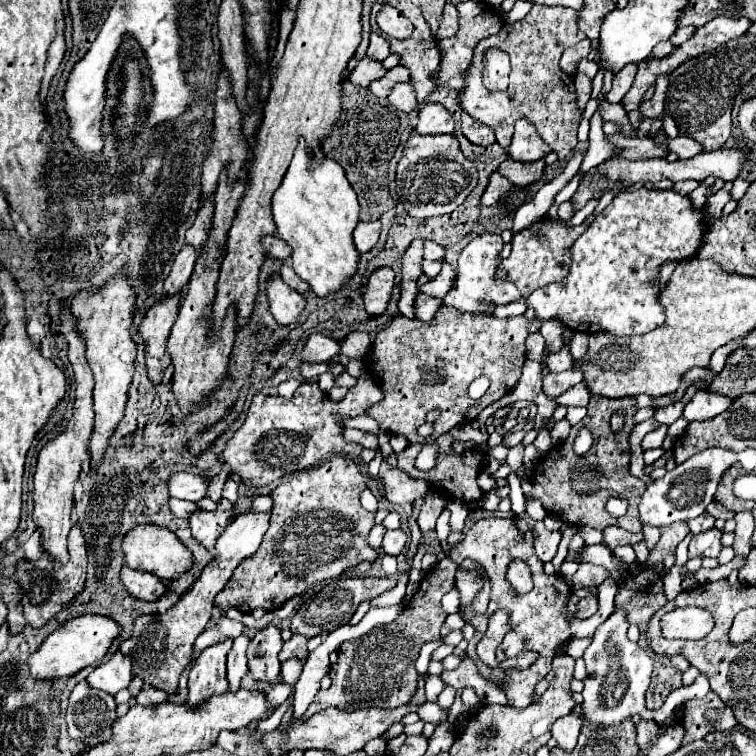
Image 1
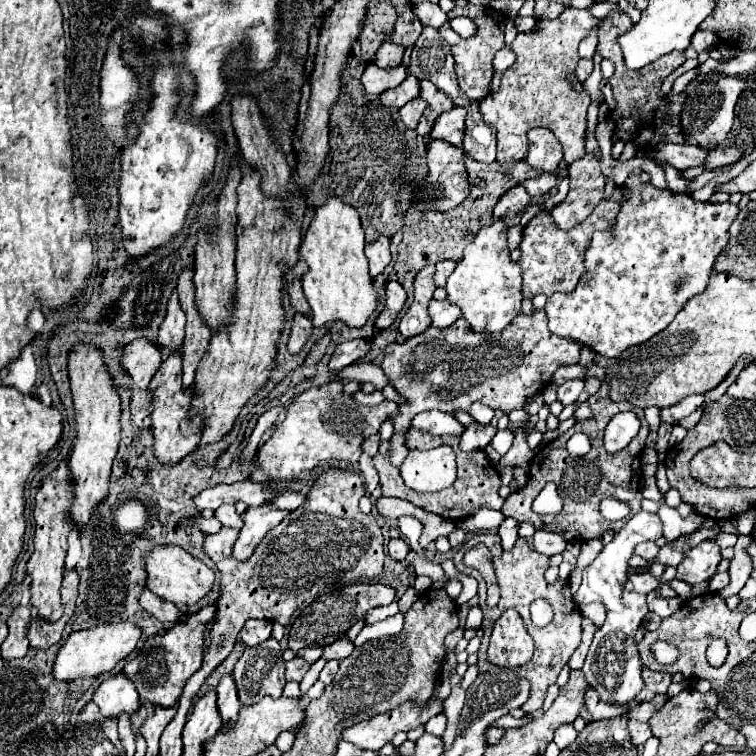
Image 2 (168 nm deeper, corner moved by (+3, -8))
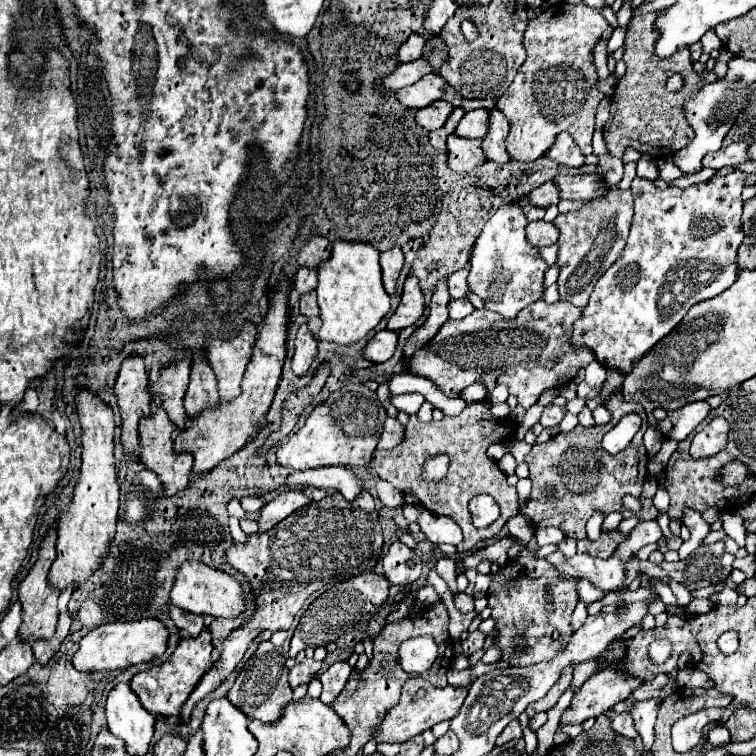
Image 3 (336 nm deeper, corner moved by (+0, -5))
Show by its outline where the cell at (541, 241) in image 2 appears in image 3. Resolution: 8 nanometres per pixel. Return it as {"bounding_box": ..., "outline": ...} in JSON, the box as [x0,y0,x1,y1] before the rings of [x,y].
{"bounding_box":[555,190,633,308],"outline":[[[611,190],[597,202],[589,202],[575,212],[557,216],[555,226],[561,230],[559,256],[557,256],[557,262],[561,266],[561,274],[557,280],[561,300],[567,300],[577,308],[587,306],[595,282],[619,258],[621,250],[625,248],[631,218],[633,218],[631,190]]]}

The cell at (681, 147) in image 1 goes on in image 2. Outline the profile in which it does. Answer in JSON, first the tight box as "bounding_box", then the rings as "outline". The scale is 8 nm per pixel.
{"bounding_box":[702,147,740,169],"outline":[[[716,147],[716,149],[710,149],[706,157],[708,159],[704,159],[702,167],[704,169],[714,169],[714,167],[720,167],[720,165],[736,161],[740,157],[740,149],[736,149],[736,147],[726,147],[726,149]]]}

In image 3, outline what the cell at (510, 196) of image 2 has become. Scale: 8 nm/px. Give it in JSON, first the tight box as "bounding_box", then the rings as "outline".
{"bounding_box":[527,182,561,208],"outline":[[[545,182],[543,186],[529,192],[527,196],[531,198],[531,202],[537,202],[535,206],[541,206],[541,208],[549,208],[551,204],[559,204],[559,200],[561,200],[555,182]]]}

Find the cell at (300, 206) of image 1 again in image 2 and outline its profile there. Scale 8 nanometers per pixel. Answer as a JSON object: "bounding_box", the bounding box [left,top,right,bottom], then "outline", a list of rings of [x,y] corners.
{"bounding_box":[298,195,378,327],"outline":[[[330,195],[314,209],[314,217],[304,231],[298,253],[300,259],[308,263],[308,271],[302,275],[302,287],[316,327],[336,319],[344,321],[348,327],[362,327],[374,313],[378,295],[372,289],[372,279],[368,275],[364,243],[360,217],[352,205]]]}

